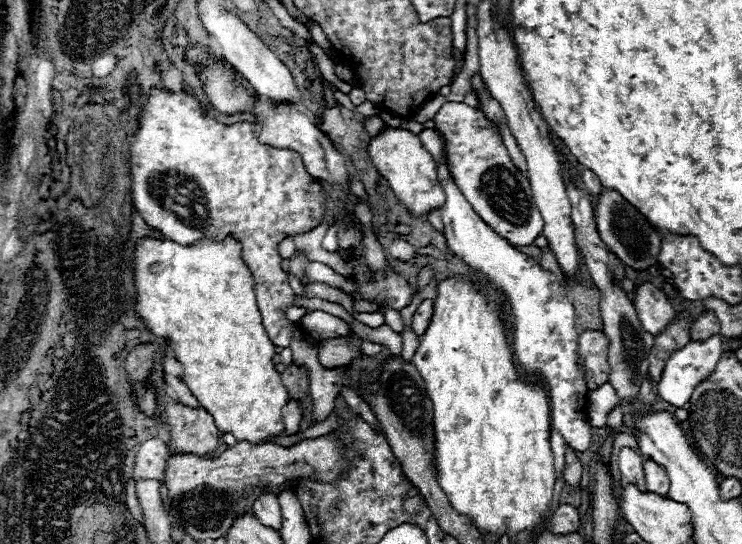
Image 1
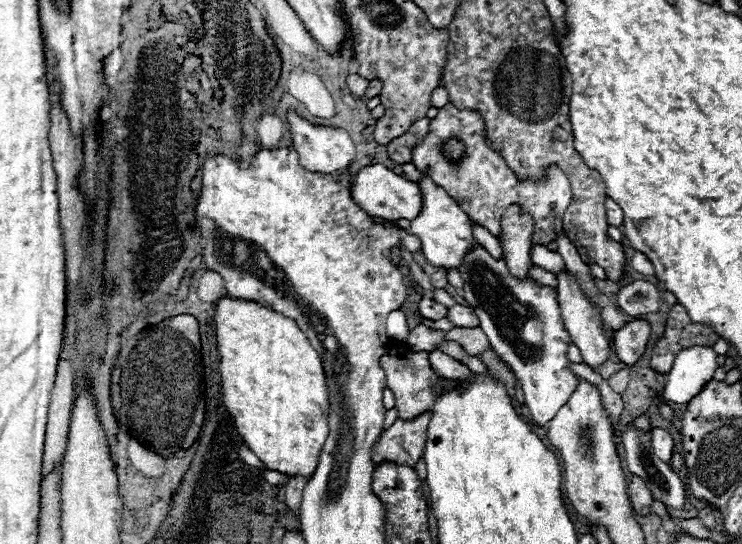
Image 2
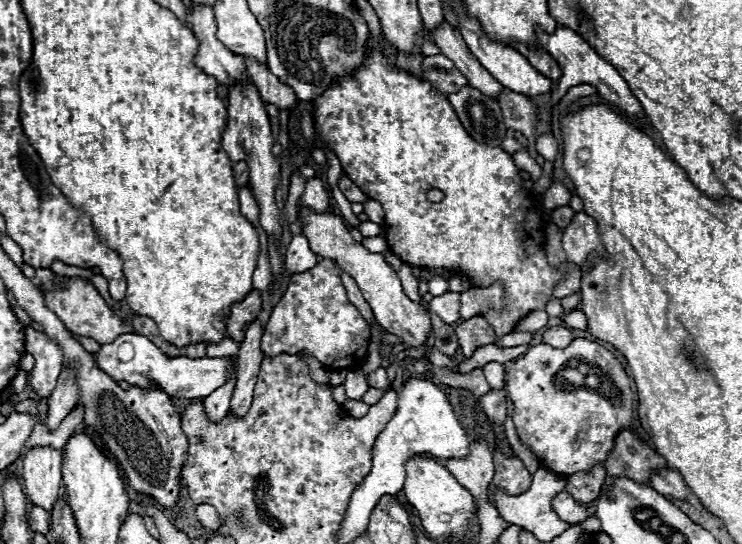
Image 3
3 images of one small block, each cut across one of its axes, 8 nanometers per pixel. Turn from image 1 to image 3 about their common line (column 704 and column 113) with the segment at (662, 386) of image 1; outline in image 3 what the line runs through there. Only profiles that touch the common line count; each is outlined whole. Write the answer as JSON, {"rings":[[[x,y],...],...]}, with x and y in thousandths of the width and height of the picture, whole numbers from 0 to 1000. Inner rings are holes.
{"rings":[[[162,614],[154,629],[140,632],[135,647],[129,651],[132,673],[151,691],[156,702],[170,699],[178,710],[189,713],[205,713],[216,710],[224,724],[240,728],[240,732],[272,732],[286,724],[291,710],[299,710],[302,702],[310,699],[315,665],[310,654],[299,658],[226,658],[224,651],[216,647],[197,618],[189,614]]]}

